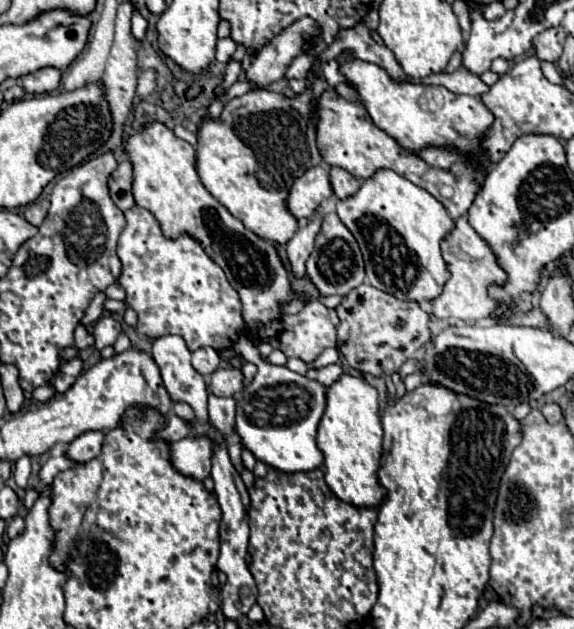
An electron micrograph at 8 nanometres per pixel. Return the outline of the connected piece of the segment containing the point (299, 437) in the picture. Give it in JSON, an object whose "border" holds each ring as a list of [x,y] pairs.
{"border":[[[241,334],[241,338],[233,344],[235,352],[243,356],[243,360],[257,364],[257,374],[249,386],[243,388],[241,394],[237,394],[237,434],[241,436],[241,442],[245,448],[249,448],[257,460],[285,472],[309,472],[321,466],[321,450],[317,448],[315,436],[317,436],[317,426],[321,420],[321,414],[325,412],[325,386],[317,380],[309,380],[303,374],[297,374],[289,370],[287,366],[275,366],[275,364],[265,364],[259,358],[257,346],[251,336]]]}

